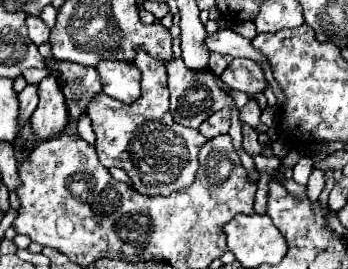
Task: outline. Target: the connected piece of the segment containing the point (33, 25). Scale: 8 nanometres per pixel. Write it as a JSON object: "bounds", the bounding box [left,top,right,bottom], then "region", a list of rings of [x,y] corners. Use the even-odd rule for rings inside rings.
{"bounds":[26,17,50,45],"region":[[[28,17],[26,25],[28,25],[28,35],[30,35],[30,39],[32,39],[36,45],[42,45],[42,43],[48,41],[50,27],[46,27],[40,17]]]}

